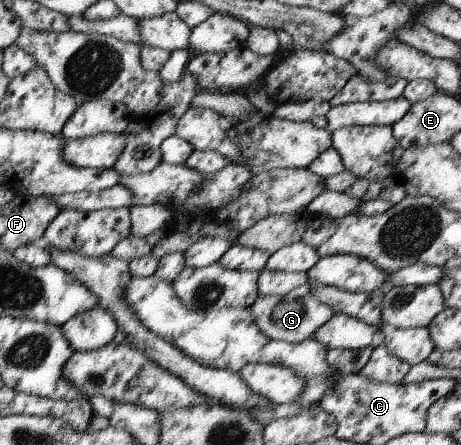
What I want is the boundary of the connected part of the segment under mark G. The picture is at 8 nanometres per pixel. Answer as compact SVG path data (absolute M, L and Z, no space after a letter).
M309 281L291 289L285 296L281 296L279 301L271 307L271 315L267 315L267 297L257 296L257 299L248 308L251 317L253 317L253 323L265 337L291 343L311 339L313 333L321 325L325 325L334 314L329 305L317 301L317 298L311 292Z

